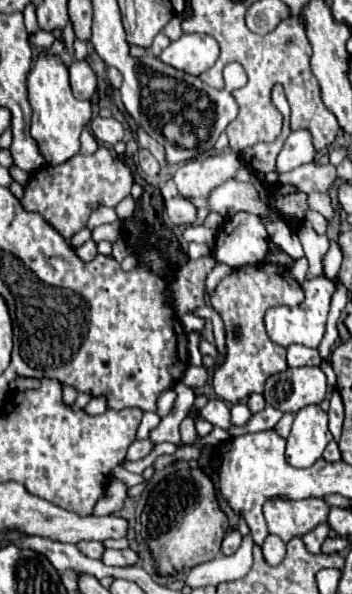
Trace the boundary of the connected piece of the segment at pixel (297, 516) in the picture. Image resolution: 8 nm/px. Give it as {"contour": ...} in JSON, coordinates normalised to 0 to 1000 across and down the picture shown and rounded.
{"contour":[[[878,837],[855,843],[770,840],[747,850],[747,867],[764,897],[798,904],[810,914],[832,904],[855,904],[929,877],[935,850],[918,840]]]}

